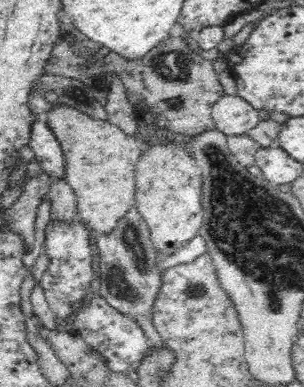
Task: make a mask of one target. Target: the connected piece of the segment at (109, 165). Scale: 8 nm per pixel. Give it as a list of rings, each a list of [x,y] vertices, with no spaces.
[[[55,104],[41,118],[64,152],[67,164],[64,180],[75,196],[77,219],[97,232],[109,232],[117,218],[135,204],[134,165],[143,150],[142,141],[125,134],[108,120],[97,120],[68,104]]]

